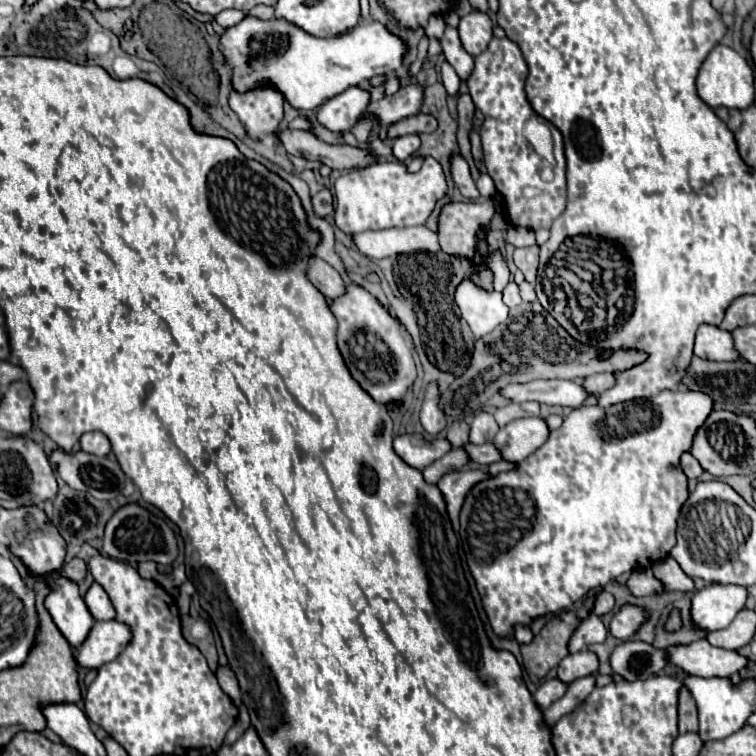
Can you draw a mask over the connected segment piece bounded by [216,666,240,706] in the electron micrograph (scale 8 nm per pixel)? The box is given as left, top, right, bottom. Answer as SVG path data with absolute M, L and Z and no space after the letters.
M218 666L216 676L218 676L218 682L220 682L222 690L240 706L240 688L238 688L238 680L236 680L234 672L228 666Z

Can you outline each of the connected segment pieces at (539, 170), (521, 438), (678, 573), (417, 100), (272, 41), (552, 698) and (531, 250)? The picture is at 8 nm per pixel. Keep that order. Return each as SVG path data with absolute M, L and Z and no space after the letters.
M492 38L488 50L474 58L474 70L468 78L468 88L476 108L480 108L486 118L480 128L484 164L496 184L496 190L504 198L510 224L540 230L550 228L566 208L566 158L562 134L554 124L548 124L554 144L554 166L538 156L522 134L526 120L534 116L534 110L528 104L524 92L526 74L528 66L520 48L508 38Z
M522 418L506 424L498 430L492 444L500 450L502 460L522 462L528 454L540 448L548 438L548 428L544 418Z
M670 556L656 562L652 566L652 572L654 572L656 580L662 582L664 594L668 594L668 592L692 592L694 590L692 578L686 576L682 572L682 568L678 566L678 562L674 558L670 558Z
M402 84L396 94L370 102L364 116L372 116L372 118L376 116L376 120L380 120L382 128L388 128L390 124L400 122L402 118L418 114L420 104L422 104L422 86Z
M246 14L238 24L220 34L220 50L230 70L230 86L236 92L248 92L256 86L276 86L292 108L314 110L350 86L398 70L406 46L374 20L360 22L350 32L334 38L316 38L284 18L260 20Z
M558 678L554 680L546 680L544 684L538 686L536 694L534 694L534 700L538 704L540 710L546 710L552 702L556 702L558 698L562 698L566 692L566 684L562 684Z
M538 246L516 248L514 250L514 262L522 270L526 280L532 284L536 278L536 268L538 268Z

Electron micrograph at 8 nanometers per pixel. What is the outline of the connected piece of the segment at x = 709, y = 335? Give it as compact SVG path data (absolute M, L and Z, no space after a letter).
M702 324L698 328L694 356L704 360L724 360L724 362L734 362L740 358L740 354L736 354L732 334L710 324Z

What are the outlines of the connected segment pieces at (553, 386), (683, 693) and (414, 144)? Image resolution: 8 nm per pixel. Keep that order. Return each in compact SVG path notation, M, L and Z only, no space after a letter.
M532 380L526 384L510 384L502 394L514 402L536 400L550 406L578 408L590 394L572 380Z
M682 688L678 694L678 728L680 728L680 734L698 732L696 702L686 688Z
M416 134L400 136L400 138L394 140L392 148L394 148L394 156L396 156L400 162L404 162L404 160L412 158L412 156L420 150L420 138L418 138Z

